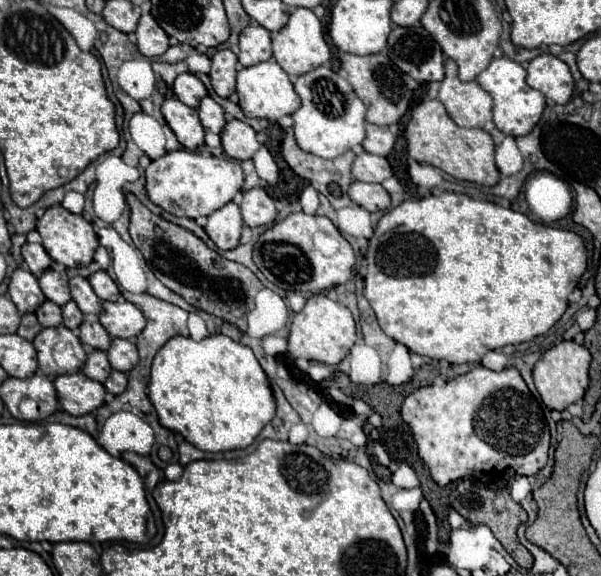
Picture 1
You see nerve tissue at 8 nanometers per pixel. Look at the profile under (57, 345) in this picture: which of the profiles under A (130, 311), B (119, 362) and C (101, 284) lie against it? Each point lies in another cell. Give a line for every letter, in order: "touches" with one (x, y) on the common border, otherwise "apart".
A: apart
B: apart
C: apart

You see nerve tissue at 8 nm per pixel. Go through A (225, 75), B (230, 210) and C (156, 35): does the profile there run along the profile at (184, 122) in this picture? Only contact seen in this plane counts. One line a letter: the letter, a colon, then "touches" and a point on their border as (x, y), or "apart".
A: apart
B: apart
C: apart

